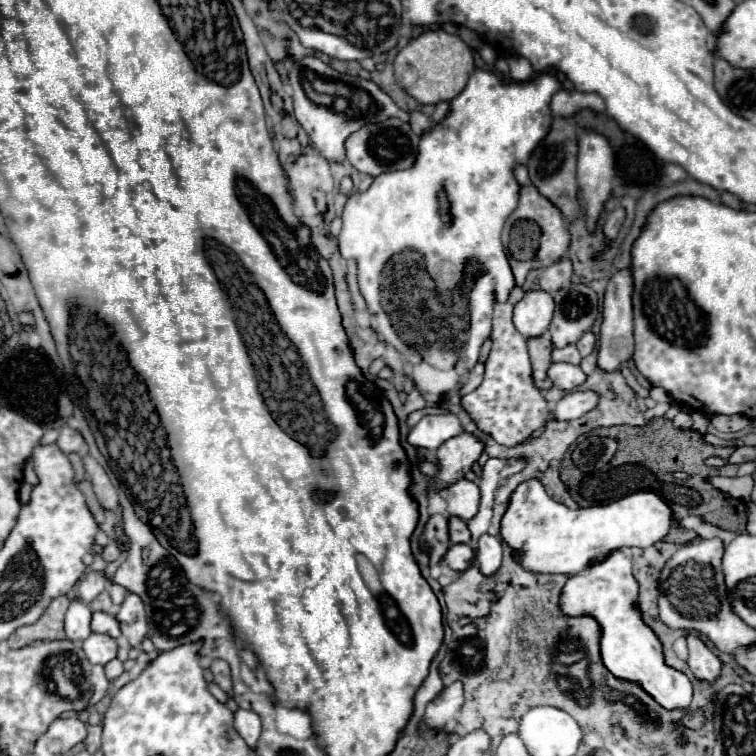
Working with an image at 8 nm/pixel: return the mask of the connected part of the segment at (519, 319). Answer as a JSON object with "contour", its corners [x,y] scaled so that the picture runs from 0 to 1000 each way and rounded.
{"contour":[[[701,384],[680,405],[680,431],[696,447],[717,444],[730,423],[733,394],[720,384]]]}

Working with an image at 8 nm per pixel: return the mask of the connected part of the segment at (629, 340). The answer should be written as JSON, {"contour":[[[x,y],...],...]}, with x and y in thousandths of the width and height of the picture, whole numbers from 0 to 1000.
{"contour":[[[833,352],[825,357],[817,357],[802,381],[799,392],[799,413],[796,413],[796,434],[794,434],[794,458],[791,458],[791,484],[796,489],[815,489],[820,481],[836,474],[839,468],[839,447],[836,447],[836,384],[839,384],[839,368]]]}

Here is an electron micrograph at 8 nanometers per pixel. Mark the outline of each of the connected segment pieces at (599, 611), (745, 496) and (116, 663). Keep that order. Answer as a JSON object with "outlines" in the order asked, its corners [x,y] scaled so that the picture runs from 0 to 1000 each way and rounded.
{"outlines":[[[[823,730],[804,733],[799,743],[780,749],[772,759],[757,762],[741,788],[741,804],[749,815],[786,815],[796,828],[796,873],[799,881],[825,899],[839,899],[862,918],[878,937],[907,937],[915,926],[913,899],[878,878],[870,841],[849,823],[844,807],[844,770],[836,762],[836,741]]],[[[989,627],[989,630],[981,630],[981,632],[960,632],[960,630],[939,630],[934,632],[944,646],[955,648],[955,651],[963,651],[966,656],[971,659],[979,659],[984,664],[992,661],[992,653],[995,653],[995,646],[997,646],[997,632]]],[[[151,870],[148,876],[143,876],[143,878],[138,881],[138,889],[140,889],[140,897],[143,897],[143,899],[151,899],[151,897],[156,897],[156,894],[164,889],[164,881],[161,881],[161,876],[159,876],[156,870]]]]}

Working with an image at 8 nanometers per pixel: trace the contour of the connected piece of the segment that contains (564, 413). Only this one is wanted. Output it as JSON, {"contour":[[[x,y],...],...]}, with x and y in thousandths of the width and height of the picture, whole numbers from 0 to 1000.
{"contour":[[[772,516],[754,519],[741,532],[735,532],[735,537],[730,542],[730,553],[741,556],[741,558],[759,556],[759,553],[767,553],[770,548],[775,548],[778,542],[783,542],[786,537],[788,537],[788,521],[772,519]]]}

